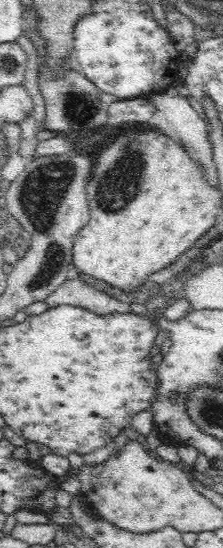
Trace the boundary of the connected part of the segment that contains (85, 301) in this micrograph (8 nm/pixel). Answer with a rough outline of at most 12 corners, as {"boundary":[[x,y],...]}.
{"boundary":[[82,279],[60,283],[43,301],[48,308],[80,307],[96,314],[132,308]]}

